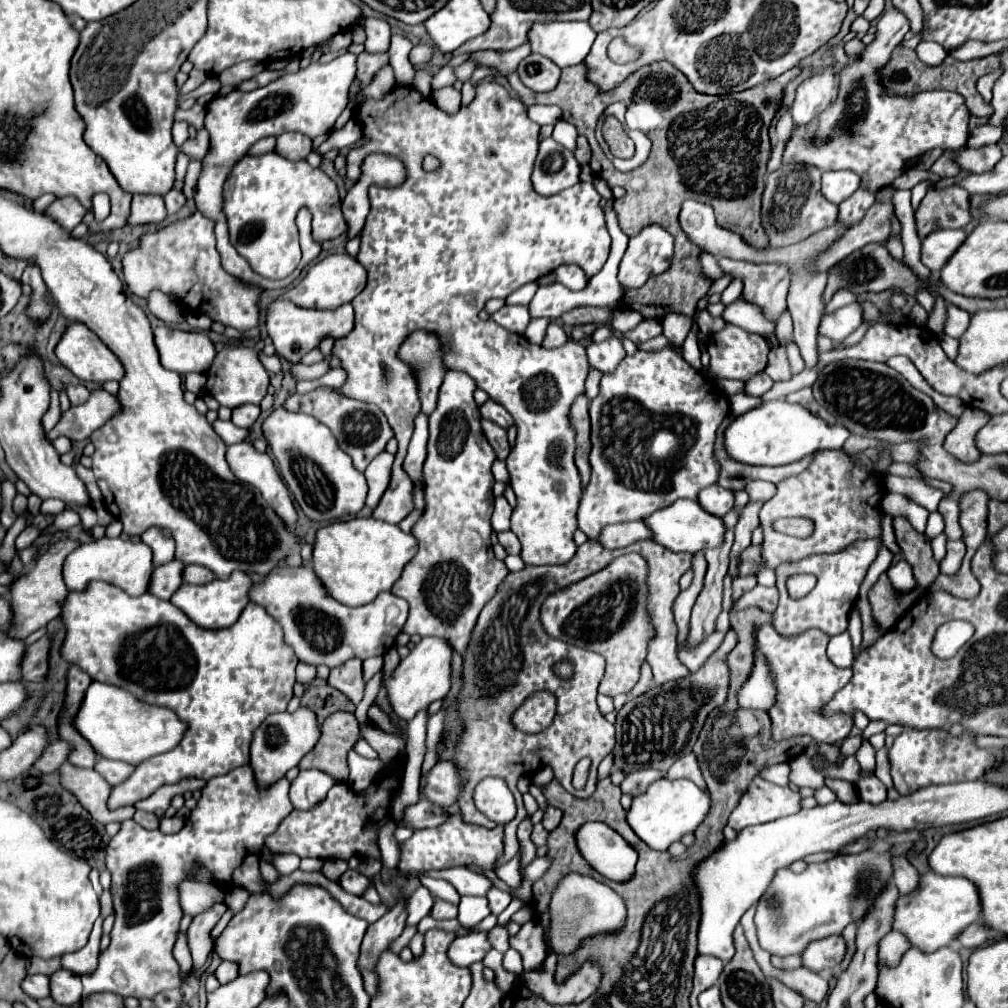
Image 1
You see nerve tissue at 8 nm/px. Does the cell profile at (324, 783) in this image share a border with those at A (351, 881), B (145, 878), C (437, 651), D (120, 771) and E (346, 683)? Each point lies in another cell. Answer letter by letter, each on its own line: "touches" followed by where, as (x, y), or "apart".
A: apart
B: touches (288, 796)
C: apart
D: apart
E: apart

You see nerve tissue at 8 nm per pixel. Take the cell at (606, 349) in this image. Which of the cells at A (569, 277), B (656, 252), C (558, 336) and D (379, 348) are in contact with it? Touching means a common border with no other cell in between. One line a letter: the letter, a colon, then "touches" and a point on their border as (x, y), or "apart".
A: apart
B: apart
C: apart
D: touches (587, 357)

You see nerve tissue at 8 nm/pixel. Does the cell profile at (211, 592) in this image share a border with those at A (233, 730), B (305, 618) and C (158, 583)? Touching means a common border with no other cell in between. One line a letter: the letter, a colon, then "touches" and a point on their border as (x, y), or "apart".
A: touches (201, 625)
B: touches (248, 592)
C: touches (175, 591)

